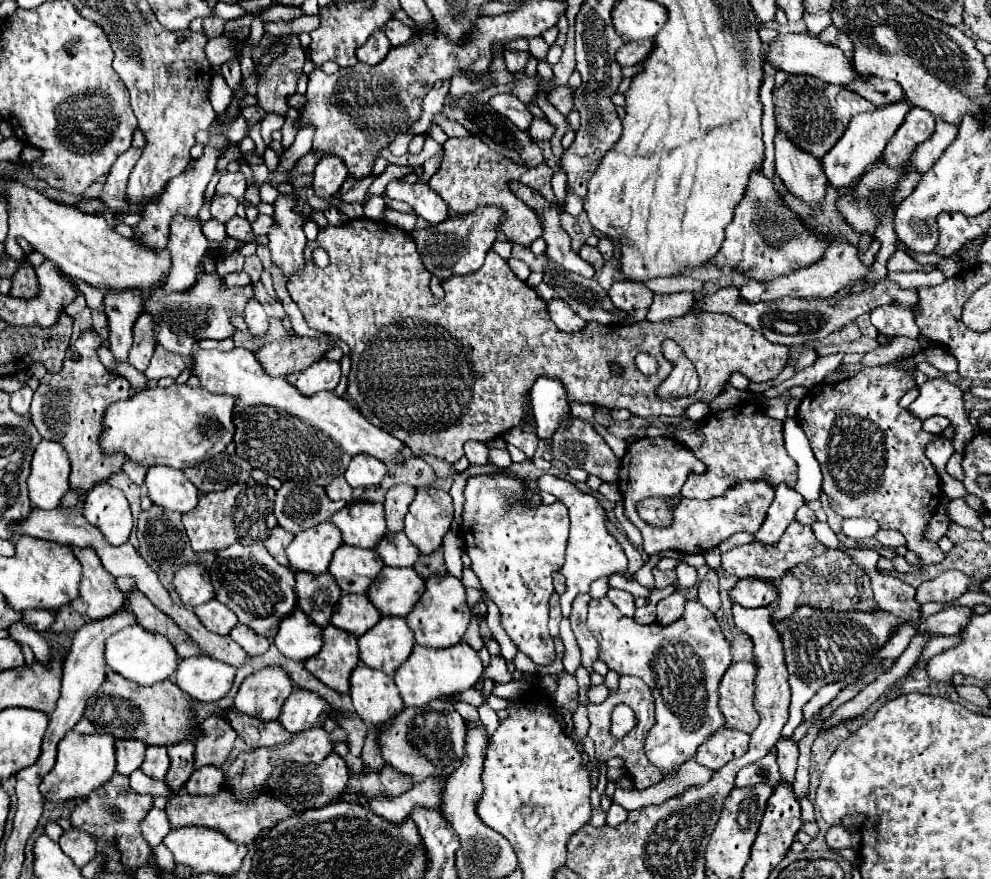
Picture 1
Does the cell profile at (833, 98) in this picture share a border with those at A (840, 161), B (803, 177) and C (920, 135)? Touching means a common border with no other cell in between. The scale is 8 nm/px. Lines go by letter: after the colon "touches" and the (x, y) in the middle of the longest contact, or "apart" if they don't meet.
A: touches (845, 130)
B: touches (798, 144)
C: apart

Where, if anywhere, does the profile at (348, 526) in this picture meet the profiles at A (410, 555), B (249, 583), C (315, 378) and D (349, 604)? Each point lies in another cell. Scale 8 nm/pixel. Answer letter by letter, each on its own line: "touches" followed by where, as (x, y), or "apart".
A: touches (381, 539)
B: apart
C: apart
D: apart

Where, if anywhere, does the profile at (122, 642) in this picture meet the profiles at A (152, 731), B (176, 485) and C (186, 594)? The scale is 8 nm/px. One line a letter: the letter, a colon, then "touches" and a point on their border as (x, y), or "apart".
A: touches (134, 680)
B: apart
C: apart

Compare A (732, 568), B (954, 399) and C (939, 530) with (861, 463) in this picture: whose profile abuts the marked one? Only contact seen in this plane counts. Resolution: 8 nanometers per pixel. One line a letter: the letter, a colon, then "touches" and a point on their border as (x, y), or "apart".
A: apart
B: touches (913, 415)
C: touches (928, 528)

